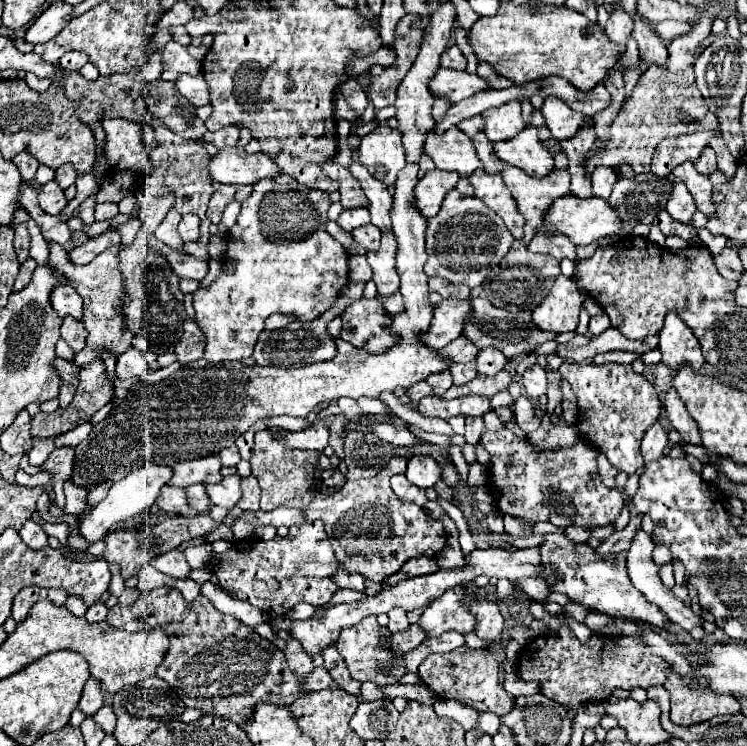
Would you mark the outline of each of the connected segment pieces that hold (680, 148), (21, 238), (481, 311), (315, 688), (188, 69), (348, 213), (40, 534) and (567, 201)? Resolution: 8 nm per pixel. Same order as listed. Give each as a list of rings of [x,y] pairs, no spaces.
[[[695,132],[687,136],[677,138],[665,138],[655,148],[651,172],[659,178],[665,178],[671,174],[671,170],[687,160],[695,162],[703,150],[703,146],[709,144],[711,138],[715,138],[715,132]]]
[[[19,224],[19,226],[15,226],[13,248],[15,248],[17,256],[19,256],[19,262],[23,262],[23,260],[29,256],[29,234],[27,234],[27,228],[25,228],[25,224]]]
[[[473,298],[473,310],[475,310],[473,316],[467,318],[463,336],[467,336],[477,348],[491,346],[491,348],[501,350],[507,356],[507,360],[527,356],[527,354],[531,354],[531,346],[541,346],[543,342],[555,340],[555,336],[557,336],[555,332],[539,332],[535,328],[535,324],[531,324],[531,312],[511,314],[507,310],[495,308],[489,300],[483,300],[483,298]]]
[[[315,668],[311,672],[311,676],[307,678],[307,684],[303,688],[305,690],[309,688],[311,692],[319,692],[319,690],[325,690],[325,688],[331,688],[331,686],[335,686],[335,682],[331,680],[329,672],[325,668]]]
[[[169,42],[163,48],[163,80],[177,80],[181,74],[199,74],[201,72],[201,62],[195,60],[185,46],[177,42]]]
[[[351,208],[351,210],[343,210],[341,216],[337,218],[337,224],[351,232],[357,226],[363,226],[369,222],[369,208]]]
[[[27,520],[27,524],[23,524],[23,528],[19,530],[19,536],[33,550],[39,550],[39,548],[47,546],[47,534],[43,532],[41,524],[37,524],[33,520]]]
[[[563,196],[559,200],[555,200],[555,204],[549,206],[545,222],[541,226],[541,230],[559,230],[565,236],[571,238],[571,242],[575,246],[589,246],[593,244],[597,238],[605,238],[605,236],[615,236],[619,234],[623,228],[619,212],[615,208],[609,206],[607,200],[603,198],[577,198],[577,196]]]

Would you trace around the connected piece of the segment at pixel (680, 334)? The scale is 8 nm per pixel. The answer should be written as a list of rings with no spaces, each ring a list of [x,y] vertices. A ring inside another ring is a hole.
[[[675,312],[665,316],[665,326],[659,332],[659,338],[659,350],[663,354],[661,362],[667,368],[679,370],[681,366],[691,366],[699,370],[705,364],[697,338]]]

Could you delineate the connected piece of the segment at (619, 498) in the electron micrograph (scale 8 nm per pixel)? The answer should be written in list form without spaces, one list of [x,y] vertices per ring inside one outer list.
[[[507,428],[499,432],[483,432],[481,444],[491,454],[491,468],[489,468],[489,488],[495,496],[495,508],[501,510],[501,514],[511,514],[517,518],[523,518],[527,522],[551,522],[559,528],[567,526],[581,526],[585,530],[591,530],[595,526],[607,526],[611,524],[619,512],[625,506],[623,494],[617,488],[603,486],[599,472],[597,472],[597,454],[599,450],[577,442],[571,448],[557,448],[557,450],[543,450],[531,448],[525,440],[519,440],[509,432]]]

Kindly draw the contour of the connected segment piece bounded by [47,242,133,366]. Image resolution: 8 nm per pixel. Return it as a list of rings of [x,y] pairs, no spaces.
[[[47,242],[49,244],[49,266],[55,268],[57,272],[61,272],[67,278],[67,284],[73,286],[79,296],[85,300],[85,326],[87,326],[87,344],[85,348],[75,354],[75,364],[77,366],[87,366],[95,360],[101,360],[99,350],[105,348],[111,356],[121,356],[123,352],[127,352],[127,348],[131,348],[131,338],[133,334],[125,328],[125,316],[119,316],[115,312],[115,306],[121,306],[121,292],[123,292],[123,282],[121,282],[121,274],[119,274],[119,260],[117,260],[117,252],[123,248],[109,248],[107,252],[99,254],[93,262],[89,262],[87,266],[77,266],[71,264],[69,254],[63,246],[55,244],[55,242]]]

